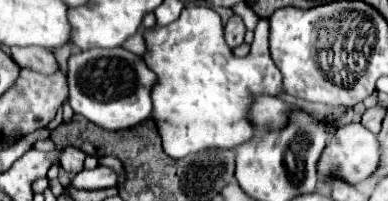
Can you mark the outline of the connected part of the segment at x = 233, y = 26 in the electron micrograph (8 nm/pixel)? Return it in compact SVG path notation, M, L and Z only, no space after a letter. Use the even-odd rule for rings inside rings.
M230 16L228 24L224 26L224 36L226 36L228 46L230 46L230 48L240 46L240 44L244 42L244 32L246 32L246 28L244 28L242 18L240 18L240 16Z

